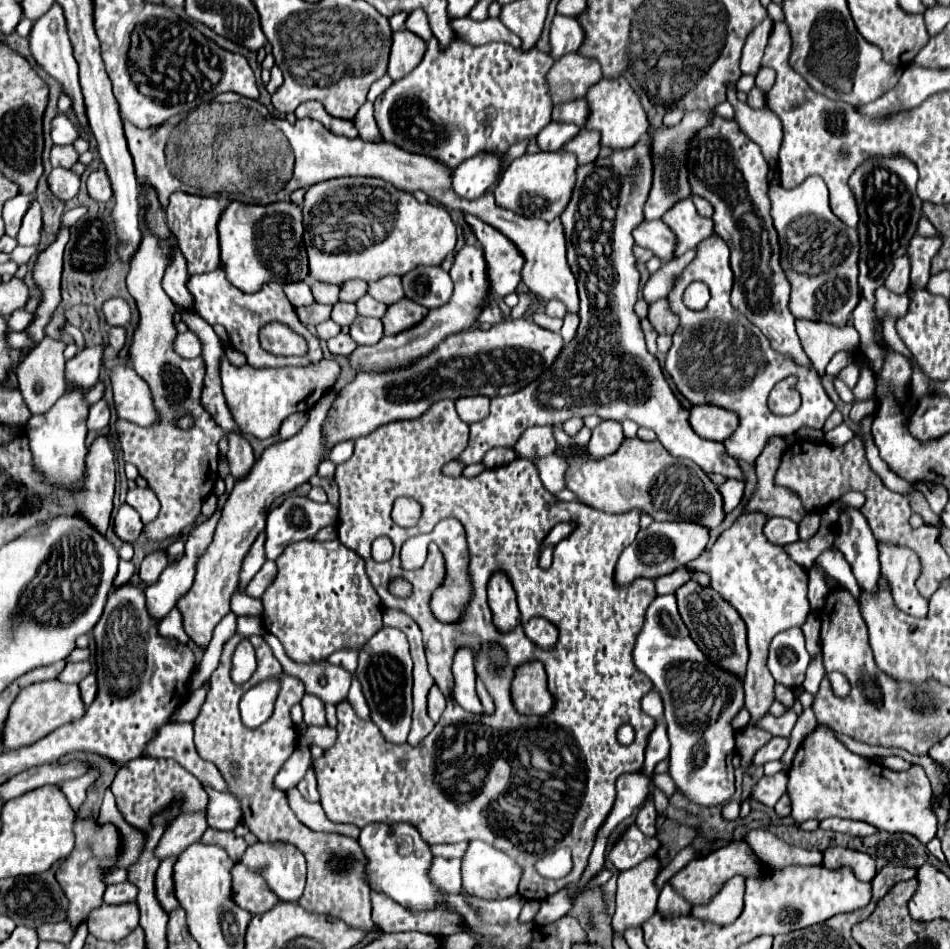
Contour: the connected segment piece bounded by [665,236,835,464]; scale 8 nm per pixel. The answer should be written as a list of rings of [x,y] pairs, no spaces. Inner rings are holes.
[[[709,236],[697,246],[695,260],[675,278],[673,288],[667,294],[671,310],[679,316],[681,330],[677,330],[677,338],[673,338],[673,346],[667,352],[665,370],[669,372],[677,390],[691,404],[717,404],[739,416],[737,430],[727,440],[723,440],[723,446],[735,460],[755,464],[757,456],[761,454],[765,442],[771,436],[787,438],[805,424],[809,428],[819,430],[827,420],[827,416],[835,410],[835,404],[825,394],[817,370],[797,368],[787,356],[773,352],[763,332],[757,326],[749,324],[749,320],[745,320],[745,316],[741,316],[731,306],[729,302],[731,286],[733,286],[733,272],[729,266],[729,248],[719,236]],[[695,280],[705,282],[711,290],[711,300],[707,310],[697,312],[689,310],[683,304],[683,292]],[[787,376],[799,378],[803,404],[795,414],[775,415],[767,408],[767,396],[769,390]]]

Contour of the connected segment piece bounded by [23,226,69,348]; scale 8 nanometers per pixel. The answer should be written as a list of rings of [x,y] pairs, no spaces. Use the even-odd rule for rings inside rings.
[[[69,226],[59,228],[55,242],[39,254],[35,268],[33,268],[33,282],[37,290],[41,292],[39,306],[33,314],[31,324],[23,330],[31,340],[33,348],[45,338],[45,326],[51,320],[53,310],[59,306],[61,296],[59,296],[59,282],[61,282],[61,270],[63,270],[63,248],[69,240]]]

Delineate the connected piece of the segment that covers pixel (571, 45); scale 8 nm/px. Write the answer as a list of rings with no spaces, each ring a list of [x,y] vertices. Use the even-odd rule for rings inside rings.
[[[555,14],[549,32],[549,42],[551,42],[551,56],[557,60],[581,46],[583,30],[575,18]]]

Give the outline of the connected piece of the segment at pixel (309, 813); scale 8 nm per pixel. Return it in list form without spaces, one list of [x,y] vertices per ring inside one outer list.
[[[297,788],[287,790],[287,796],[289,796],[289,806],[293,808],[297,818],[307,828],[317,830],[317,832],[341,832],[341,834],[347,834],[347,836],[353,836],[353,838],[359,836],[359,828],[355,824],[339,824],[339,822],[329,820],[325,816],[321,804],[319,802],[307,802]]]

